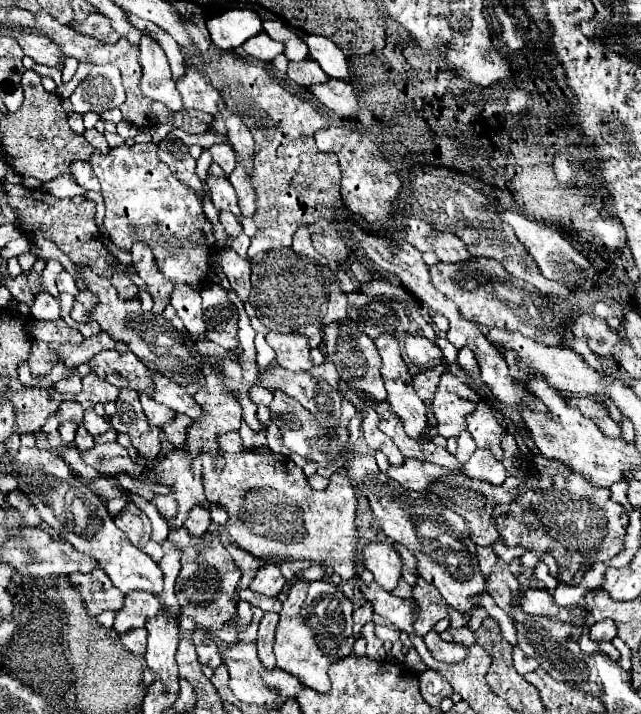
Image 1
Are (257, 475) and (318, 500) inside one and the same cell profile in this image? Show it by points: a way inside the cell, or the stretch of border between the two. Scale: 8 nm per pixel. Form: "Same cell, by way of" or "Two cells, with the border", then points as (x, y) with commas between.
Same cell, by way of (257, 478), (265, 482)

